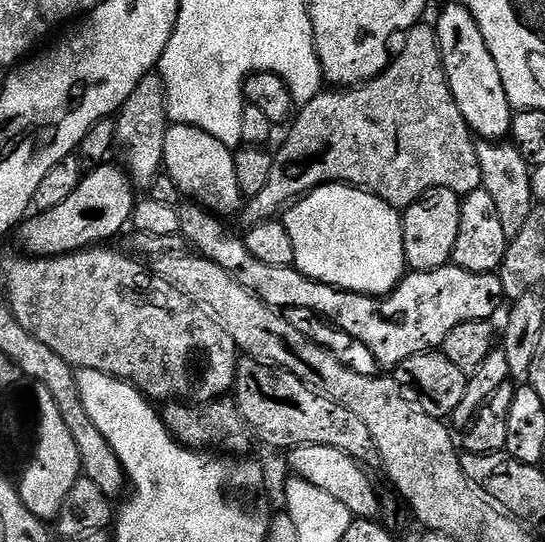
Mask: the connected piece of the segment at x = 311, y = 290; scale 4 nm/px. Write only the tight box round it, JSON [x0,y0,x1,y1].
[178,201,506,369]

